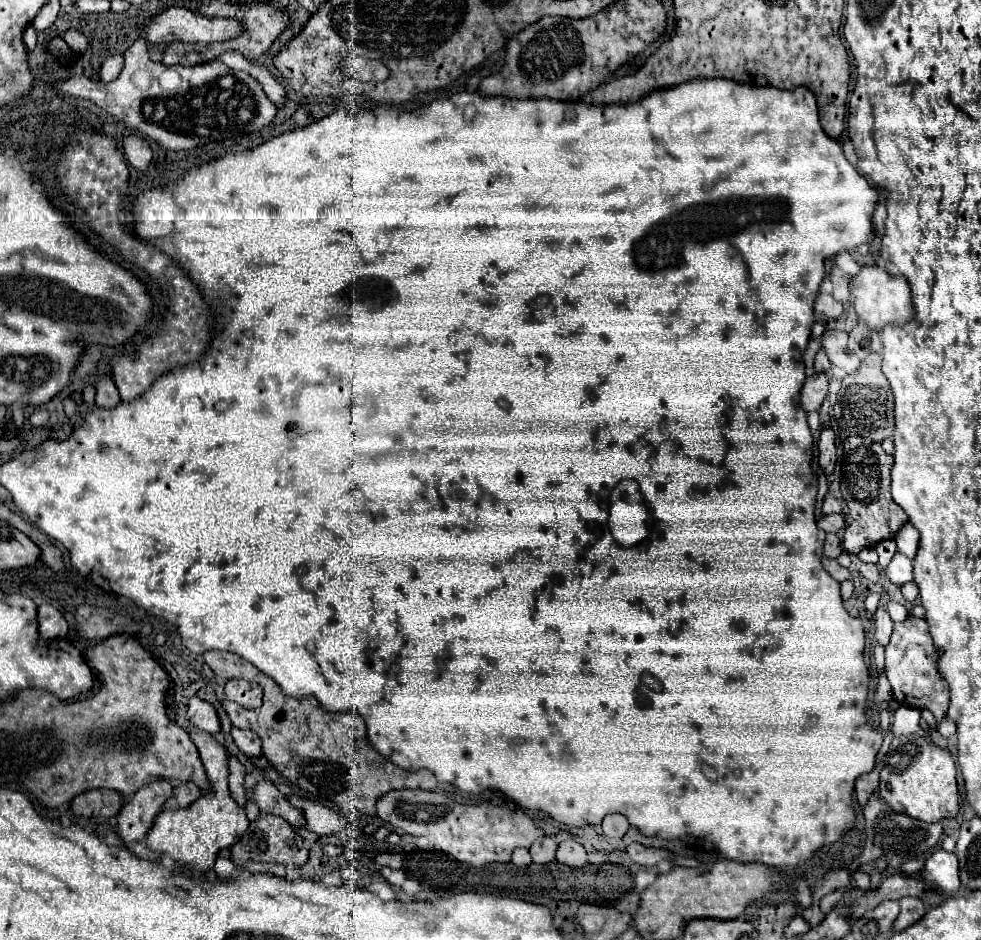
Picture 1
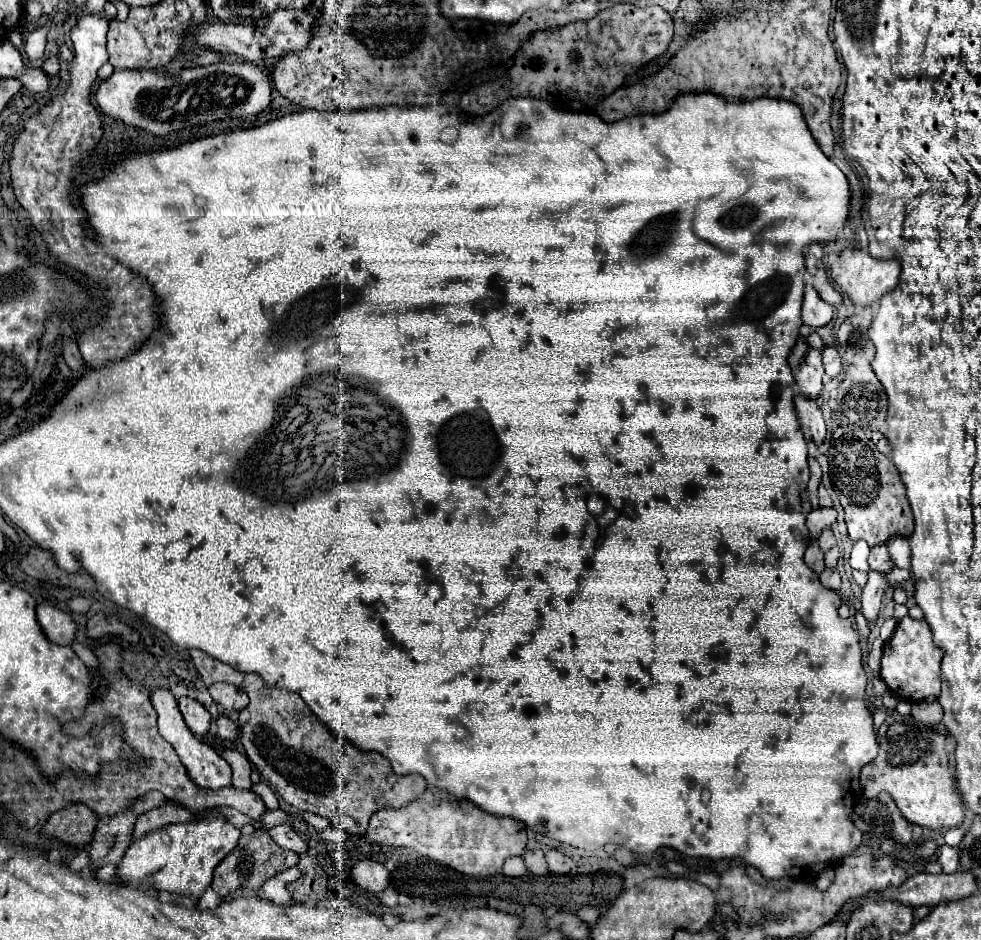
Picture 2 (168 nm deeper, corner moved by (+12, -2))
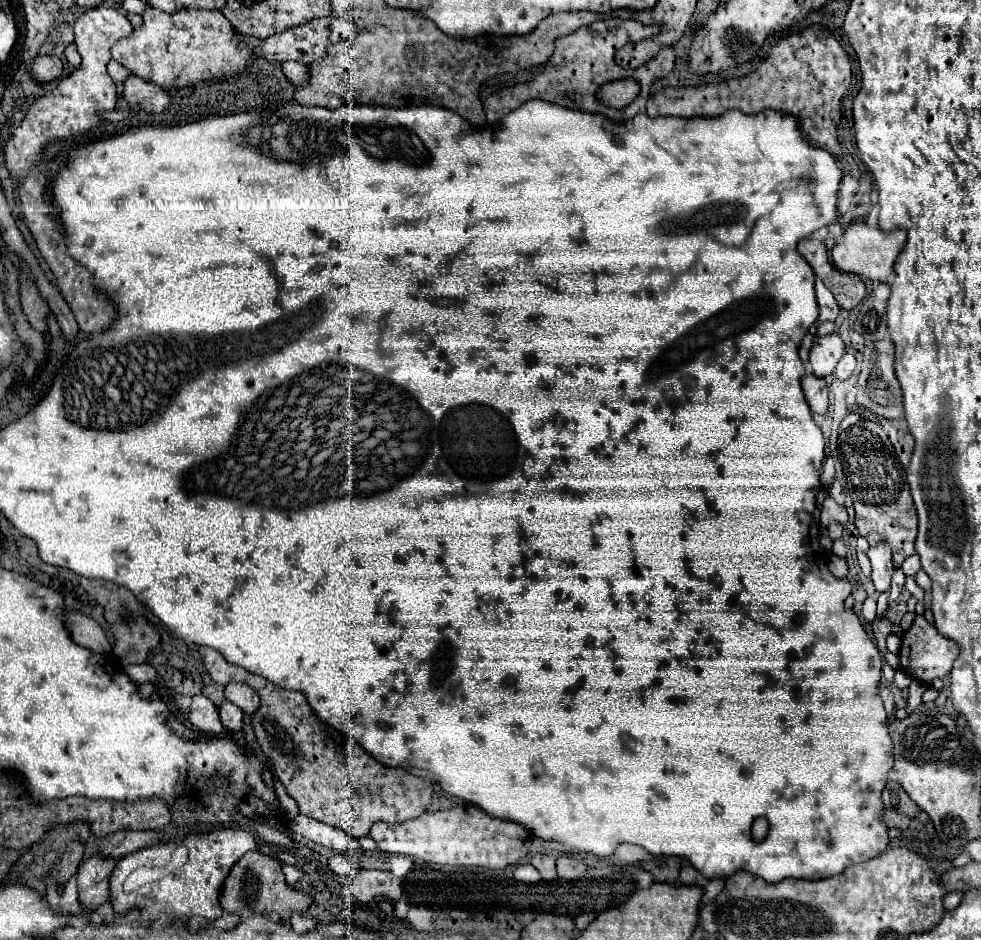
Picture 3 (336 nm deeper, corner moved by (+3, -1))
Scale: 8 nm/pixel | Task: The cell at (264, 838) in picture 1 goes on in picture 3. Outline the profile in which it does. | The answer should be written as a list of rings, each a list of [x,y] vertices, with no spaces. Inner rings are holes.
[[[251,850],[249,854],[245,854],[229,872],[225,884],[223,884],[223,892],[221,892],[221,906],[225,912],[237,914],[241,918],[253,916],[253,914],[261,914],[261,912],[277,912],[283,920],[291,916],[293,910],[301,912],[305,908],[309,908],[311,898],[303,892],[293,890],[291,886],[287,886],[285,882],[285,874],[283,874],[283,862],[261,854],[259,850]]]

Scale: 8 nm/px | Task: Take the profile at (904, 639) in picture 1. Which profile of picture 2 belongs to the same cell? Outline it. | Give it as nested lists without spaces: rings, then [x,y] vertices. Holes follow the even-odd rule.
[[[904,617],[892,639],[884,643],[880,675],[890,687],[890,691],[904,701],[926,701],[936,699],[940,695],[940,661],[942,649],[934,645],[932,633],[926,621],[916,621],[912,617]]]

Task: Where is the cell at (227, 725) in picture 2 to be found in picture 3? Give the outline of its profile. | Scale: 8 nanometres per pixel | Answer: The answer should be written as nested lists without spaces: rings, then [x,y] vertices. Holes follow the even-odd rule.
[[[225,700],[221,704],[221,708],[219,708],[219,714],[221,714],[221,722],[223,722],[223,726],[227,730],[231,730],[231,732],[241,730],[241,726],[243,726],[243,712],[235,704]]]

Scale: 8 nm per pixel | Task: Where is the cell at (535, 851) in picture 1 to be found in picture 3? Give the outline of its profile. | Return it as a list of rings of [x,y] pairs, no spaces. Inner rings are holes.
[[[535,854],[531,858],[531,864],[539,870],[543,880],[555,880],[557,878],[557,874],[555,874],[555,858],[553,856],[549,856],[549,854]]]

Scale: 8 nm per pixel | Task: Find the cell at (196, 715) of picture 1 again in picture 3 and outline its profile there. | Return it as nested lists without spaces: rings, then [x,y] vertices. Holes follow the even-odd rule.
[[[201,694],[193,696],[193,704],[189,708],[189,722],[193,728],[207,732],[207,734],[221,734],[223,730],[217,706]]]

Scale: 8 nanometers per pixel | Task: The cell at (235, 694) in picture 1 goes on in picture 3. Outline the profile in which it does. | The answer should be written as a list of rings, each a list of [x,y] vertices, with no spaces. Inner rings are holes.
[[[229,682],[225,686],[225,698],[229,702],[233,702],[235,706],[239,706],[245,714],[253,714],[259,708],[259,694],[253,688],[249,688],[247,684]]]

